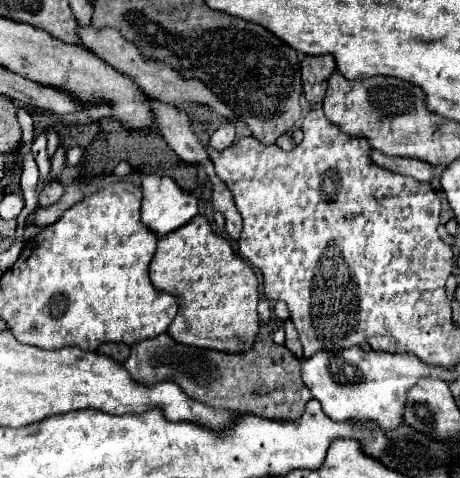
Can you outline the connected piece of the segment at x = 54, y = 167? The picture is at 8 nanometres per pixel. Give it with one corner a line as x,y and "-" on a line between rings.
60,143
58,148
51,159
51,170
50,176
52,179
57,179
58,175
61,173
65,166
65,153
66,149
63,148
64,146

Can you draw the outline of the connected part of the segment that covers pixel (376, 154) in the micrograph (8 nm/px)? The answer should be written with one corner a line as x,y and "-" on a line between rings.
372,151
372,159
374,159
376,165
386,167
388,171
414,177
414,179
418,179
418,181
422,181
422,183
430,183
430,179
432,179
432,175
434,175
434,167
428,165
426,161
420,161
420,159
388,157
388,155
380,153
380,151

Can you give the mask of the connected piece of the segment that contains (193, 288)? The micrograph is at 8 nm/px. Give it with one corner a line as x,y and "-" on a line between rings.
196,215
192,223
158,241
156,255
150,261
150,281
156,289
178,299
178,315
168,327
168,333
176,341
228,353
244,353
256,341
260,333
260,317
256,311
258,279
228,239
212,231
204,215

